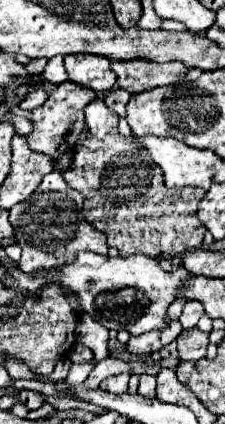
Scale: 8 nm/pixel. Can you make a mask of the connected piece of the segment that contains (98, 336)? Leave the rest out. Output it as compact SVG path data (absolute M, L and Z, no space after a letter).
M80 314L78 320L78 342L94 352L94 364L108 356L108 328L98 324L92 316Z

